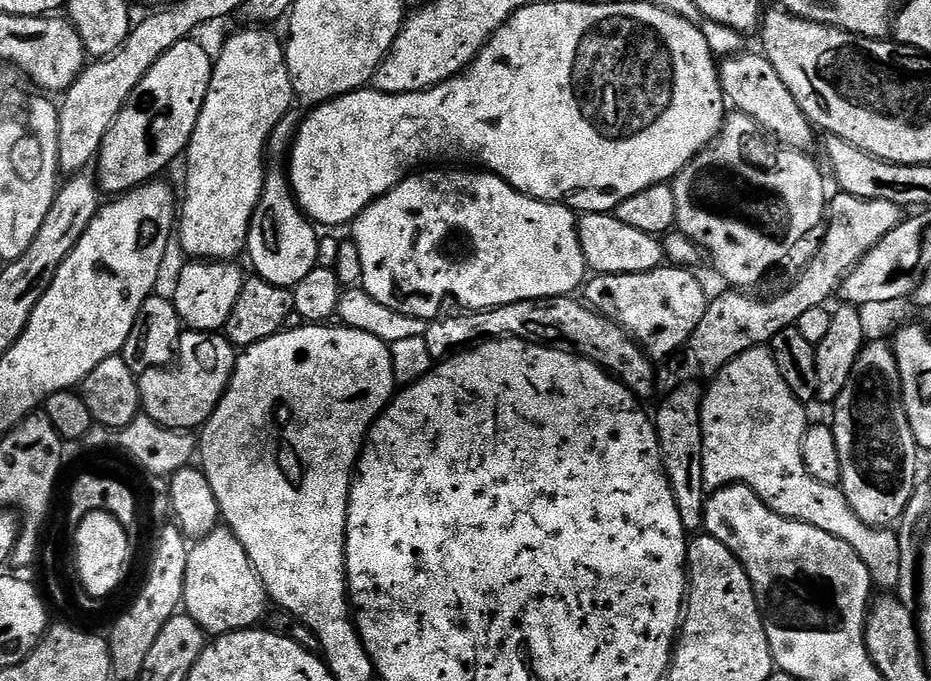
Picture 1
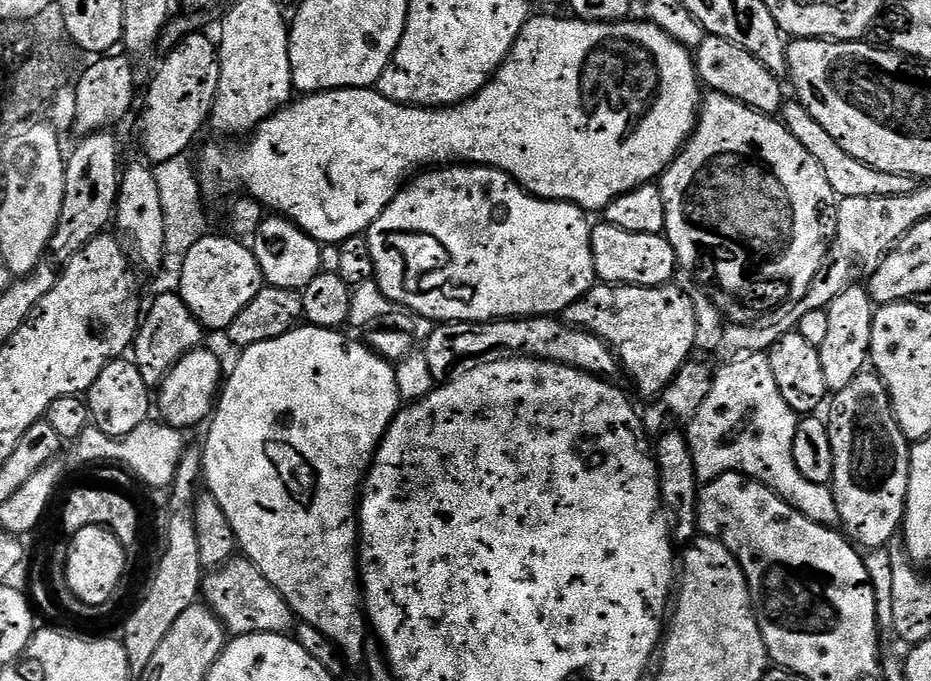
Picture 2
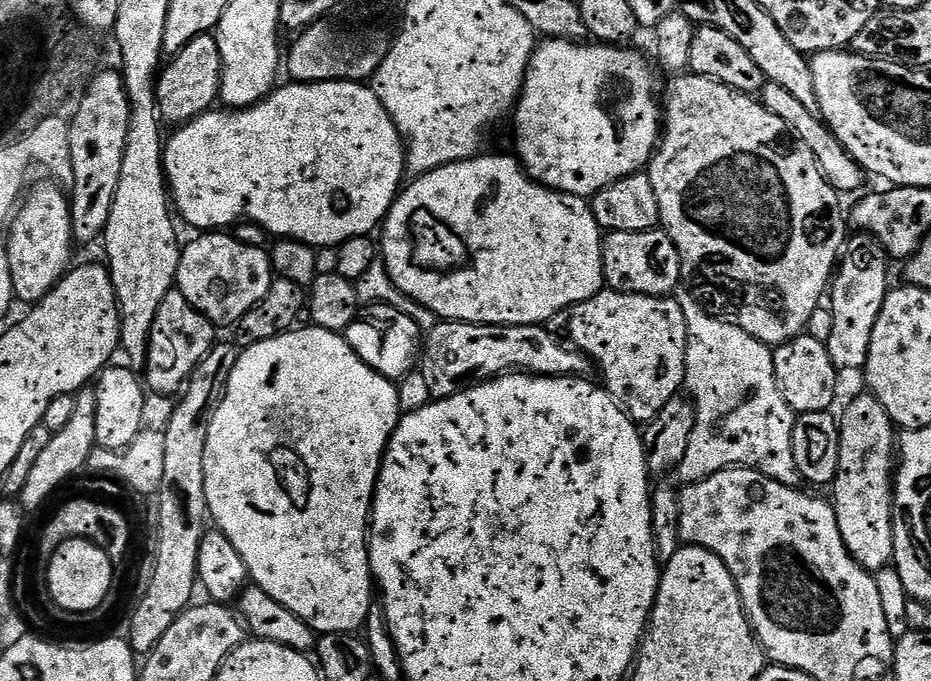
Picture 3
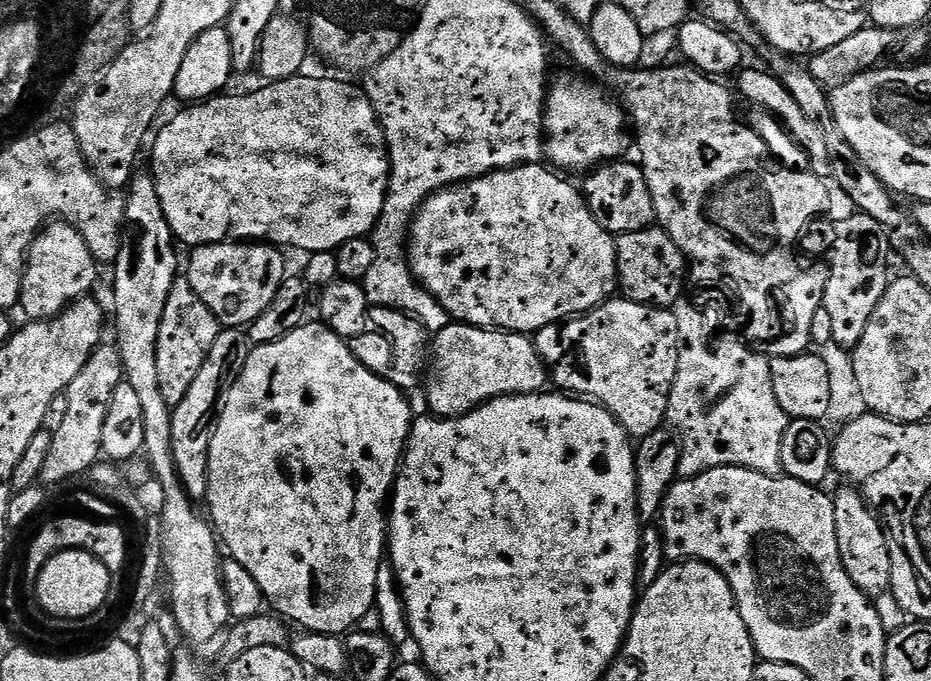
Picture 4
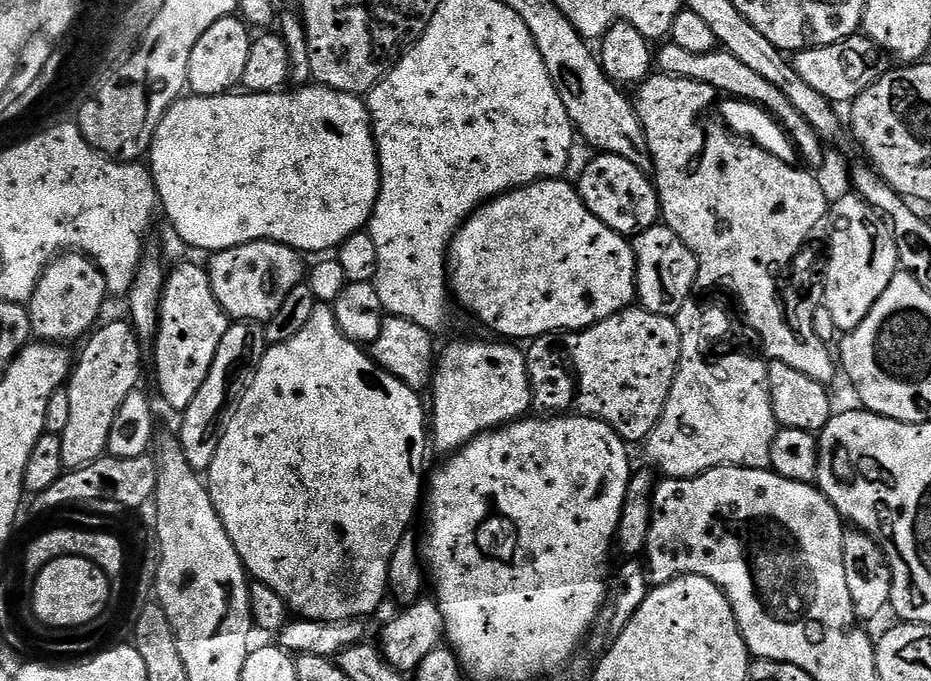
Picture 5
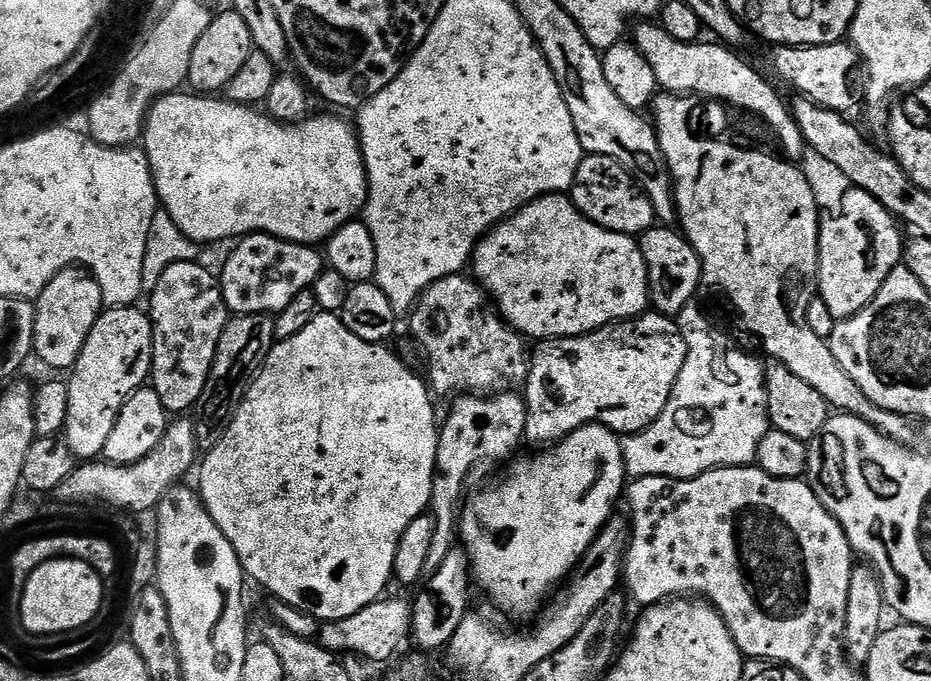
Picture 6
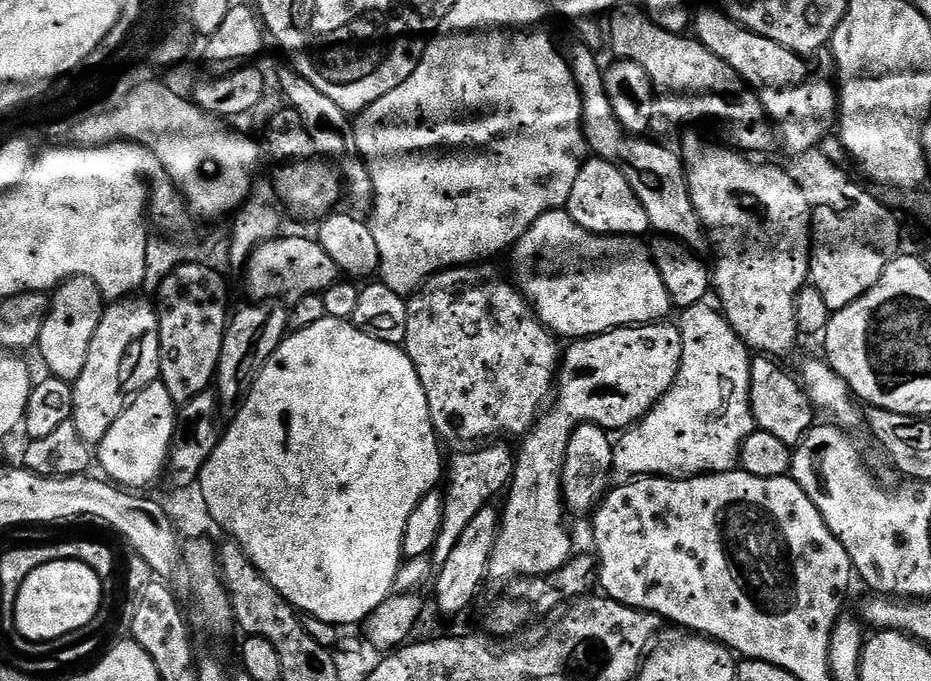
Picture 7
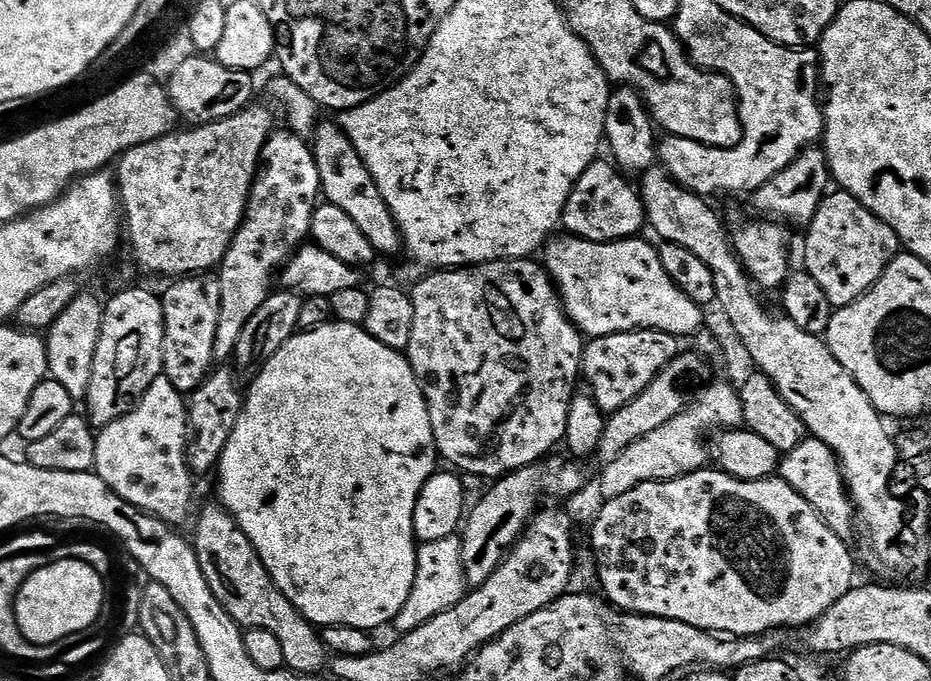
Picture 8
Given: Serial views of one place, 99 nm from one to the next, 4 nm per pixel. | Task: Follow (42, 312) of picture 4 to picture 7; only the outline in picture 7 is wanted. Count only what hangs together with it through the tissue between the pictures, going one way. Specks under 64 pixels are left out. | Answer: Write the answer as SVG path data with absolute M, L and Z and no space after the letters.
M71 276L51 293L46 322L42 326L38 353L44 359L47 371L60 380L73 381L86 366L86 354L90 354L90 342L98 322L104 316L106 301L103 294L85 276Z

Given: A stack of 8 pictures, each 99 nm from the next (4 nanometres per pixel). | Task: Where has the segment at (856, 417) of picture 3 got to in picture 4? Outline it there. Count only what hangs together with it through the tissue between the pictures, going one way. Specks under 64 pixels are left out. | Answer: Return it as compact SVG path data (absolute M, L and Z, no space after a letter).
M847 486L840 493L835 493L834 530L838 534L838 554L846 574L870 598L875 598L889 591L892 587L892 563L887 531L877 513L855 487Z

